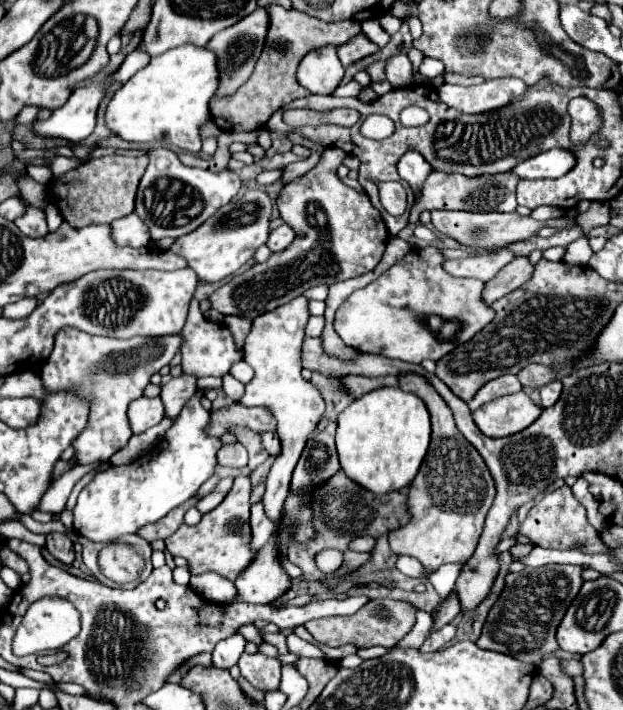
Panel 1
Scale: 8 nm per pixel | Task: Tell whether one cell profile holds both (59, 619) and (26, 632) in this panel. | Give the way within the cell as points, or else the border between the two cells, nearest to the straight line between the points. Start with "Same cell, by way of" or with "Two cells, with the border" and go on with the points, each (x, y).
Same cell, by way of (39, 633)

